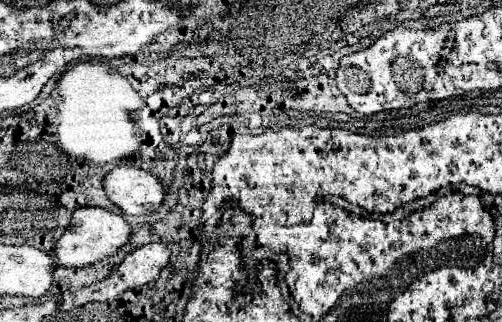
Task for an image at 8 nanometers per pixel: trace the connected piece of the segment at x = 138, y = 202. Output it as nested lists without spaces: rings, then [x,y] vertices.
[[[119,164],[105,176],[103,188],[107,198],[123,214],[141,216],[159,208],[165,184],[141,168]]]

